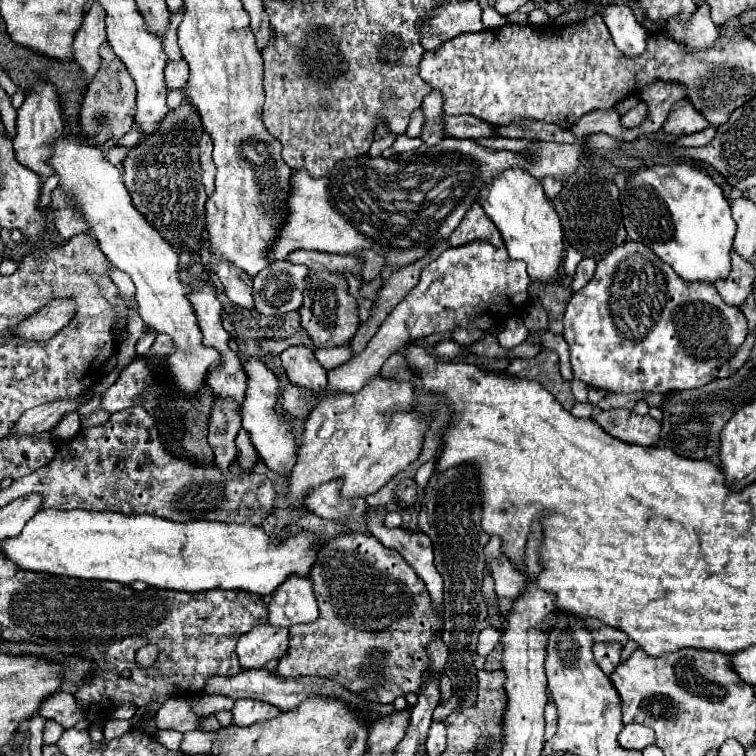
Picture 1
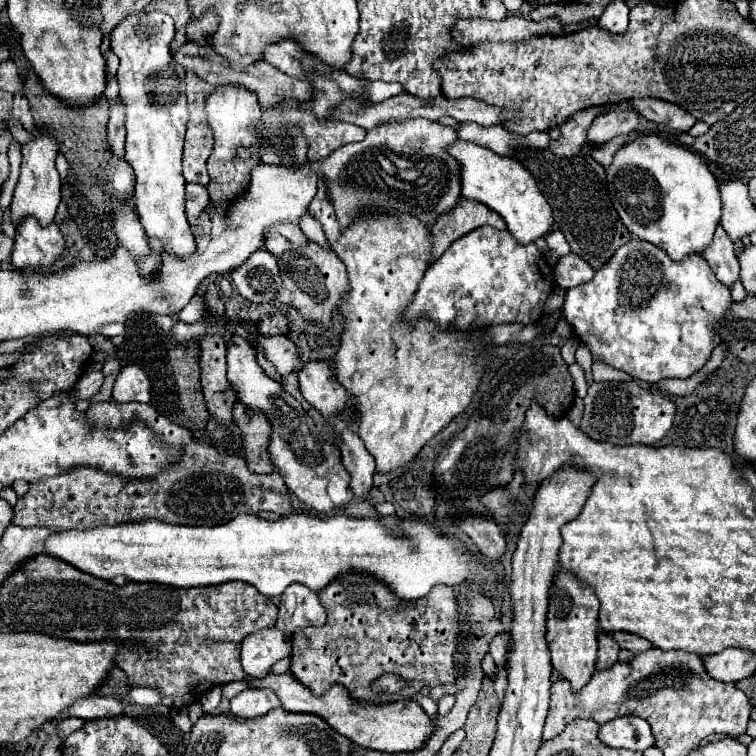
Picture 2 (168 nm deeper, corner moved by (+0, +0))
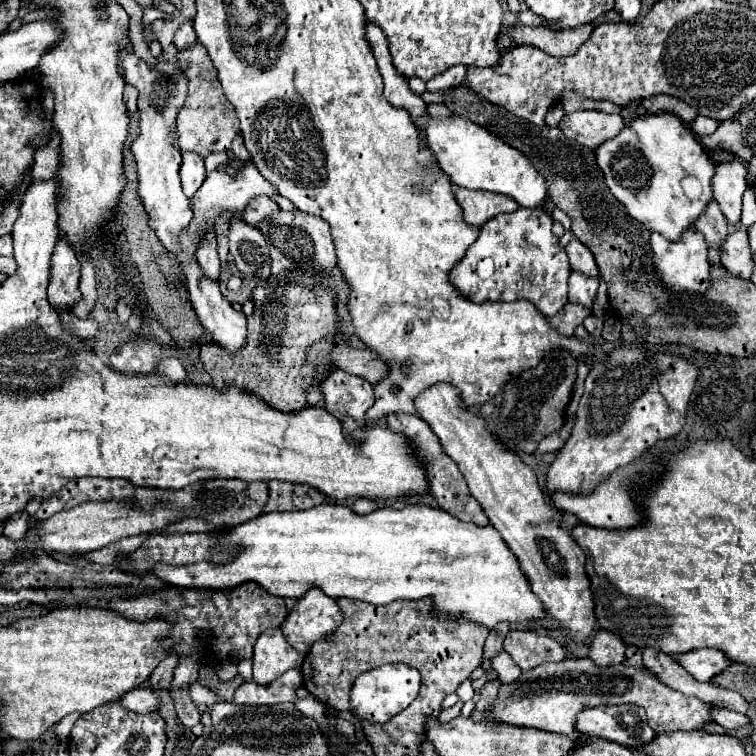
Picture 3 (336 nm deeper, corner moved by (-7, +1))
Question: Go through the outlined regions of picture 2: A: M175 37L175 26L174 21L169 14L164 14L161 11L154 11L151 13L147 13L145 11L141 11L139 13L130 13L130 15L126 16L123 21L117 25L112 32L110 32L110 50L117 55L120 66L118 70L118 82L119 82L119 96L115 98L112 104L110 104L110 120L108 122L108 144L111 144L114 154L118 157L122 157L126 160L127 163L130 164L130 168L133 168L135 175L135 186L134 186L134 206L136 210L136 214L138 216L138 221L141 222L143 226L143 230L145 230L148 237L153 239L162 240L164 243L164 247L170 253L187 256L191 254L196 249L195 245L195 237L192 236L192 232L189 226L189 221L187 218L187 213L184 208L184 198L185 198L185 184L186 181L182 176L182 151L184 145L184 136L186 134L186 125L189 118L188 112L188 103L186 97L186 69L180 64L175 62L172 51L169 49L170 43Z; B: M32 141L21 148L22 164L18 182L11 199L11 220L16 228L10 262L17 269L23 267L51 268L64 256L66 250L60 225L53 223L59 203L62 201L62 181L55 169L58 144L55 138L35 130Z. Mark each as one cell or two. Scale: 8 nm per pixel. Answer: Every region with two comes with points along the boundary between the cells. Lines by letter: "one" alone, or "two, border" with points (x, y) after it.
A: two, border (119, 94), (125, 113), (123, 156)
B: two, border (52, 223), (44, 226), (34, 217), (27, 217), (17, 228)

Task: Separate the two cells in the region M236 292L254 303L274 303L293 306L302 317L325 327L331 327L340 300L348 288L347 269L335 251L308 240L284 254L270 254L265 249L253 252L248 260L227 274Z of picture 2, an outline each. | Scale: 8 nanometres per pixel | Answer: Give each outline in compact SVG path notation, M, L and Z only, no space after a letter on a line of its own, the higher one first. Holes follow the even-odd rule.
M308 240L307 243L284 254L276 254L281 285L276 291L279 305L293 306L302 317L325 327L331 327L340 300L348 288L347 269L335 251Z
M265 249L253 252L248 260L227 274L236 292L254 303L276 302L281 276L275 255Z

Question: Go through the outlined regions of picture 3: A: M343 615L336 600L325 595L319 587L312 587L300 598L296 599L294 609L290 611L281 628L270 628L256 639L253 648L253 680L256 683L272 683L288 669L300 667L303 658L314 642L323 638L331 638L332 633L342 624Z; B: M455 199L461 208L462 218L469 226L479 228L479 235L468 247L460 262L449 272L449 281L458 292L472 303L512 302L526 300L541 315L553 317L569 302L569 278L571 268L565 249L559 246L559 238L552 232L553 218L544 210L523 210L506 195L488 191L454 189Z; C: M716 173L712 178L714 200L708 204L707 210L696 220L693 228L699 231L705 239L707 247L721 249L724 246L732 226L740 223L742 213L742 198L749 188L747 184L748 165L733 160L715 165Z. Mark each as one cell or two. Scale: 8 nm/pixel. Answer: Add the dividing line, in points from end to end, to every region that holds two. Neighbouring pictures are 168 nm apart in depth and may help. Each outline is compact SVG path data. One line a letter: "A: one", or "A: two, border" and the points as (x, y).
A: two, border (281, 628), (280, 630), (285, 640), (303, 657)
B: two, border (518, 208), (510, 213), (499, 213), (478, 227)
C: two, border (714, 199), (722, 214), (730, 228)

